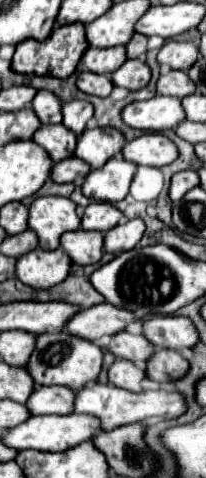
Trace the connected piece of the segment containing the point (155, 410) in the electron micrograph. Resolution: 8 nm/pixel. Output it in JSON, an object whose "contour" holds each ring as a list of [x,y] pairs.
{"contour":[[[95,383],[93,387],[83,387],[81,391],[75,393],[75,403],[73,403],[73,413],[87,413],[93,415],[101,421],[103,431],[111,431],[121,425],[129,423],[139,423],[139,421],[149,421],[153,417],[157,419],[175,419],[185,411],[185,401],[179,393],[175,391],[141,391],[133,393],[115,385],[103,385]]]}

